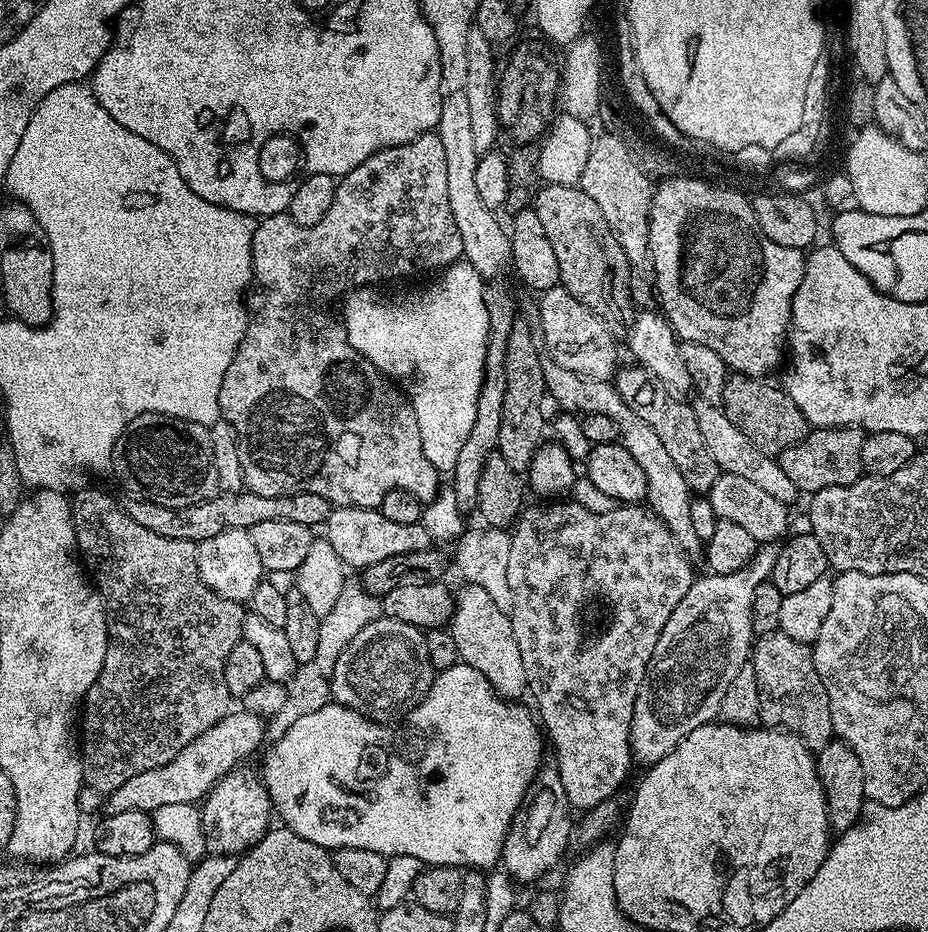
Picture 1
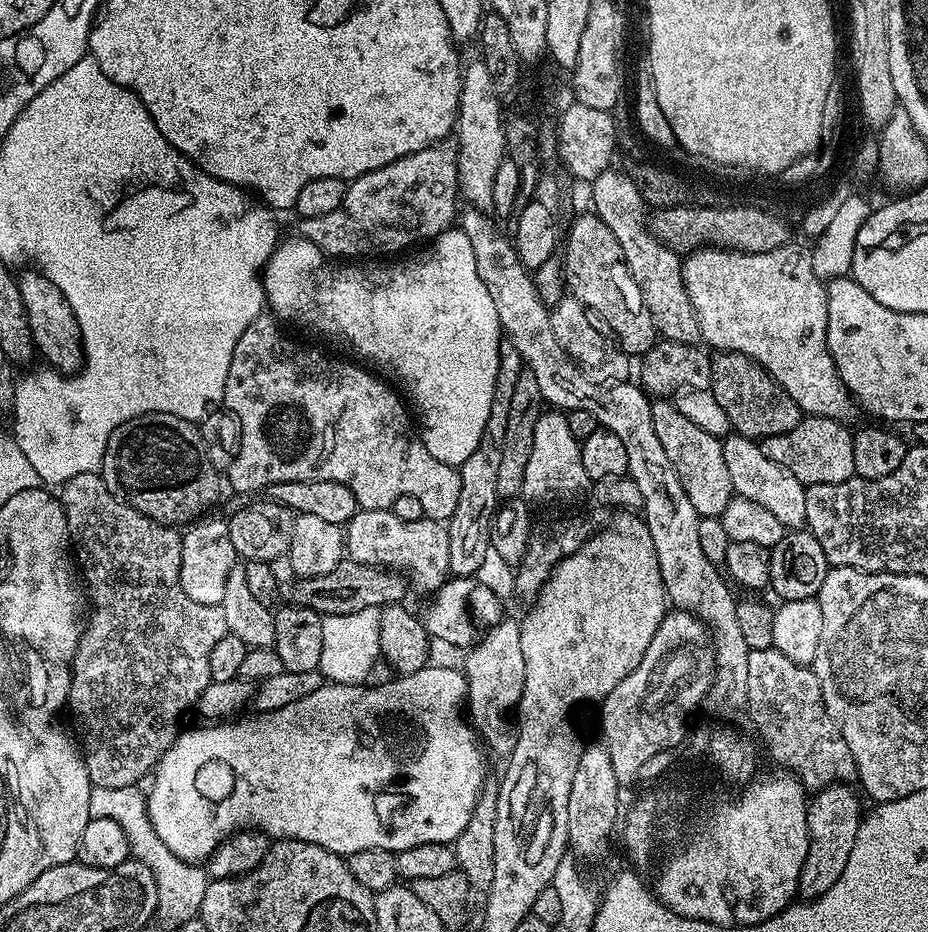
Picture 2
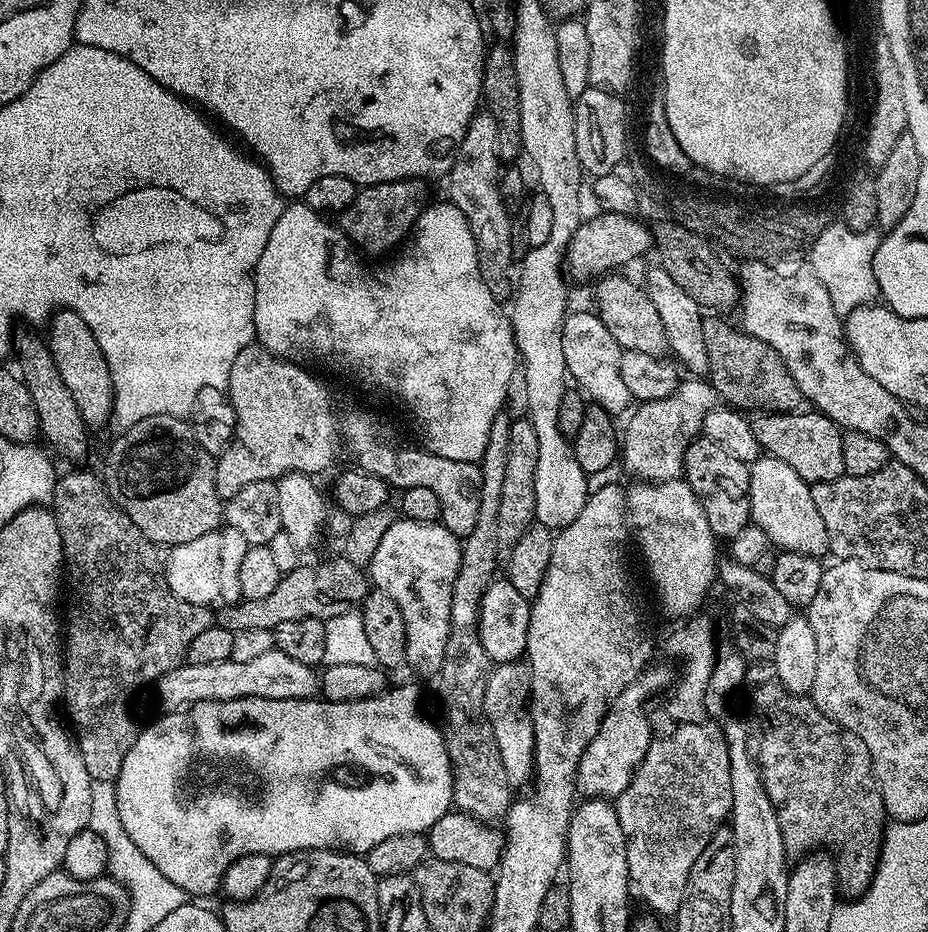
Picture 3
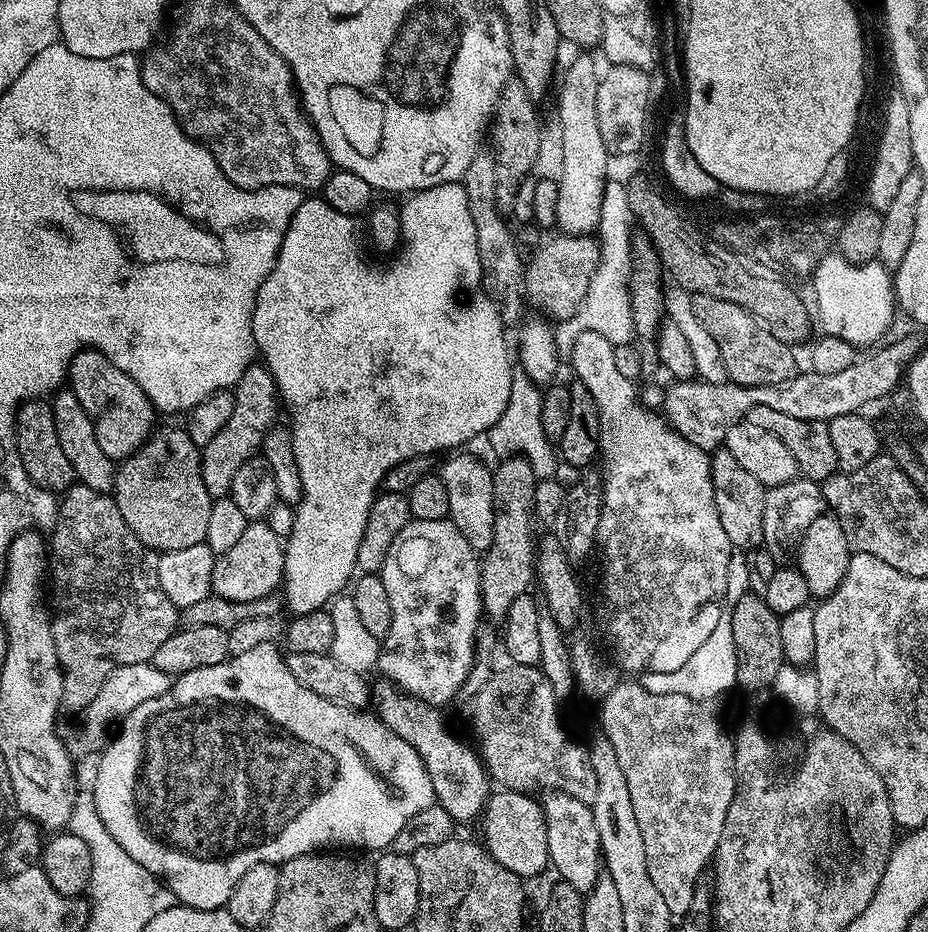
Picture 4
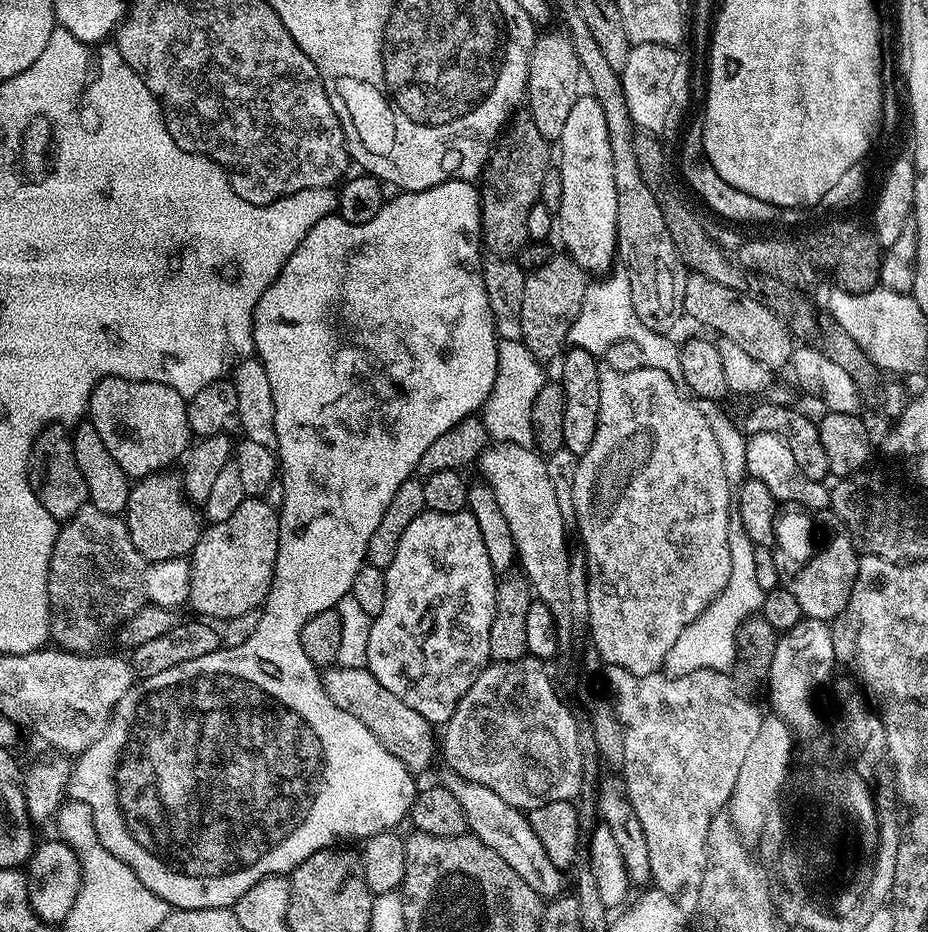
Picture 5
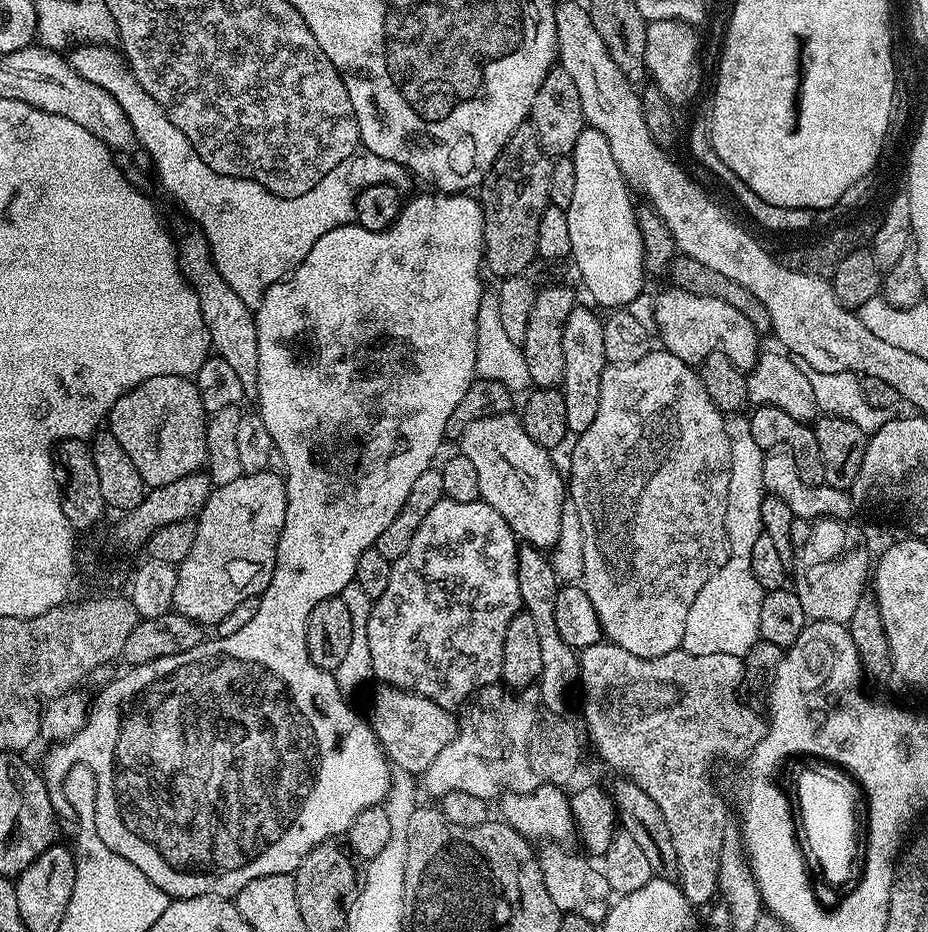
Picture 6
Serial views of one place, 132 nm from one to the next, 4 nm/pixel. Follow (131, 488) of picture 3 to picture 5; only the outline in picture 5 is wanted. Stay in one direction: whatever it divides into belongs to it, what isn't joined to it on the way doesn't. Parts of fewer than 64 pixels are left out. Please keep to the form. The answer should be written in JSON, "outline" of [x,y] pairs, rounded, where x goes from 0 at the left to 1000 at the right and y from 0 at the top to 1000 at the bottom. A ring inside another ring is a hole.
{"outline":[[[168,519],[141,529],[136,546],[138,572],[147,589],[159,603],[175,603],[179,599],[206,598],[218,570],[218,549],[206,540],[193,523]]]}

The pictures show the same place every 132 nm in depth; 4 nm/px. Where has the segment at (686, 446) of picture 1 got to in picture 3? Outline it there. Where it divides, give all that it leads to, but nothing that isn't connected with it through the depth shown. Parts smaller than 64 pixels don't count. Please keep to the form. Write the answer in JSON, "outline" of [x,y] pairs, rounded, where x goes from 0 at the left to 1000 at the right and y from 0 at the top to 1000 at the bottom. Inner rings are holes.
{"outline":[[[761,467],[749,471],[738,485],[736,514],[748,526],[752,539],[756,539],[756,547],[761,547],[765,567],[774,577],[788,577],[809,559],[806,503],[807,499],[795,496],[795,491],[778,483],[774,474]]]}

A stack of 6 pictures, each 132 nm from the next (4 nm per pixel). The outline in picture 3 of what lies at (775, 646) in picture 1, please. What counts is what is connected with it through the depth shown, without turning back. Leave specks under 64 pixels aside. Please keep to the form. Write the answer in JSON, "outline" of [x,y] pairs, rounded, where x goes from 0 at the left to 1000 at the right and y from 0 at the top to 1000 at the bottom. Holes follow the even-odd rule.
{"outline":[[[807,711],[800,738],[806,741],[807,768],[804,768],[804,780],[813,799],[813,814],[819,821],[823,851],[836,866],[846,915],[850,920],[862,921],[876,912],[891,911],[901,925],[904,956],[926,964],[944,937],[944,926],[948,924],[948,903],[955,887],[953,857],[940,829],[940,814],[933,805],[933,796],[900,777],[879,756],[874,746],[852,742],[843,727],[838,727],[831,711]]]}

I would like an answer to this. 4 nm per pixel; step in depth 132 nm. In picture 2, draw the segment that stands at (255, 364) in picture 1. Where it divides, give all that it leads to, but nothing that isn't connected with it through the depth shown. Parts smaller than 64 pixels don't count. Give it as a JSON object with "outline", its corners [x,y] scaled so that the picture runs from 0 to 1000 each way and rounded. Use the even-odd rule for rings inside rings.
{"outline":[[[480,148],[472,155],[464,155],[462,159],[450,161],[446,165],[438,165],[433,170],[429,170],[425,174],[420,174],[416,178],[412,178],[407,182],[399,182],[394,187],[385,189],[383,193],[376,196],[373,204],[373,212],[369,217],[369,221],[364,225],[360,225],[357,230],[347,230],[347,234],[334,234],[333,236],[323,236],[321,242],[322,252],[329,258],[338,260],[350,273],[362,273],[358,270],[422,270],[418,273],[431,273],[436,268],[443,267],[447,258],[457,258],[453,260],[464,260],[478,250],[483,245],[488,244],[494,236],[494,226],[491,227],[491,215],[494,216],[494,207],[496,205],[496,192],[494,191],[494,165],[491,164],[491,156],[486,149]],[[282,337],[265,350],[261,363],[256,363],[256,371],[252,371],[239,433],[259,450],[261,470],[256,487],[244,503],[245,523],[247,519],[254,528],[280,530],[300,517],[359,515],[369,517],[369,521],[384,531],[385,542],[391,548],[413,549],[421,546],[425,534],[442,530],[455,539],[460,557],[482,560],[494,543],[498,513],[492,503],[481,496],[472,496],[472,491],[459,483],[432,422],[395,394],[357,386],[341,373],[327,373],[305,354],[303,344],[296,339]]]}

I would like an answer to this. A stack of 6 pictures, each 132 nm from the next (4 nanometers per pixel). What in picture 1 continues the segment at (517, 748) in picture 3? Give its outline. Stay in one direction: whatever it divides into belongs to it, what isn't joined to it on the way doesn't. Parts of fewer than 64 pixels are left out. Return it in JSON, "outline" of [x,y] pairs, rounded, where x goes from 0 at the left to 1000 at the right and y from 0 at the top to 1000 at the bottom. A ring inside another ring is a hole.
{"outline":[[[501,626],[499,630],[497,635],[490,636],[485,666],[485,677],[489,685],[489,693],[494,693],[496,708],[511,715],[511,719],[524,723],[524,727],[540,747],[564,748],[569,733],[567,719],[563,716],[563,701],[558,697],[558,685],[554,685],[551,660],[539,655],[531,639],[519,629]]]}

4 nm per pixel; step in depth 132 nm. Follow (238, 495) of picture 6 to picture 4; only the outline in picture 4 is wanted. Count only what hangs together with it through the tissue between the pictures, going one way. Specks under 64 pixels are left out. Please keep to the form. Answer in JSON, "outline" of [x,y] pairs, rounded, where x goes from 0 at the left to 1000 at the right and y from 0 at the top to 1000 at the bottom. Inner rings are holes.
{"outline":[[[287,560],[267,561],[265,569],[261,569],[261,577],[256,577],[248,590],[234,595],[228,617],[230,636],[248,642],[248,646],[274,646],[294,638],[306,621],[307,587],[307,580],[295,573]]]}

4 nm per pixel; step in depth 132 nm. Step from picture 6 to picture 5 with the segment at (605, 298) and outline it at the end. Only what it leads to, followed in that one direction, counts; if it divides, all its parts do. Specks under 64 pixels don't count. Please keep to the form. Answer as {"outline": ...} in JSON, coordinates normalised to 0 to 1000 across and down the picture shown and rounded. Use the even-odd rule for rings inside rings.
{"outline":[[[626,101],[621,104],[619,109],[619,115],[614,118],[614,122],[610,127],[610,135],[606,138],[606,144],[603,145],[601,151],[601,158],[603,158],[603,173],[601,173],[601,179],[603,181],[603,190],[606,191],[606,221],[603,222],[601,229],[601,253],[603,249],[603,258],[609,262],[612,267],[610,267],[611,274],[616,277],[616,279],[629,289],[630,293],[634,294],[647,294],[652,291],[655,286],[655,278],[663,276],[665,274],[665,263],[664,263],[664,239],[666,233],[666,222],[665,222],[665,205],[662,197],[662,174],[658,173],[658,161],[657,161],[657,144],[654,143],[653,135],[653,124],[650,121],[650,116],[643,109],[641,104],[637,101]]]}

